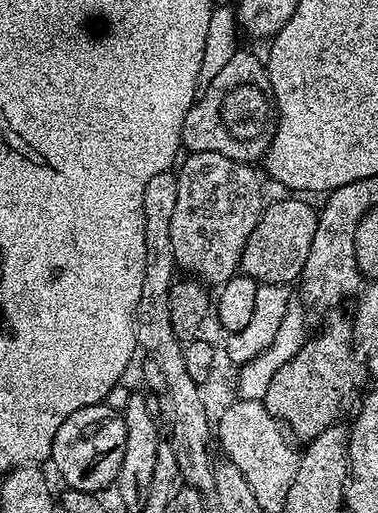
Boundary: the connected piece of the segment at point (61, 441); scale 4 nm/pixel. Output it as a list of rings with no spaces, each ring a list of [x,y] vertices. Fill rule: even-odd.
[[[105,403],[82,407],[70,415],[58,433],[54,435],[50,464],[60,472],[63,483],[69,489],[86,491],[87,493],[99,494],[100,489],[104,489],[115,482],[118,471],[122,467],[122,455],[126,455],[126,423],[119,412],[111,409]]]

